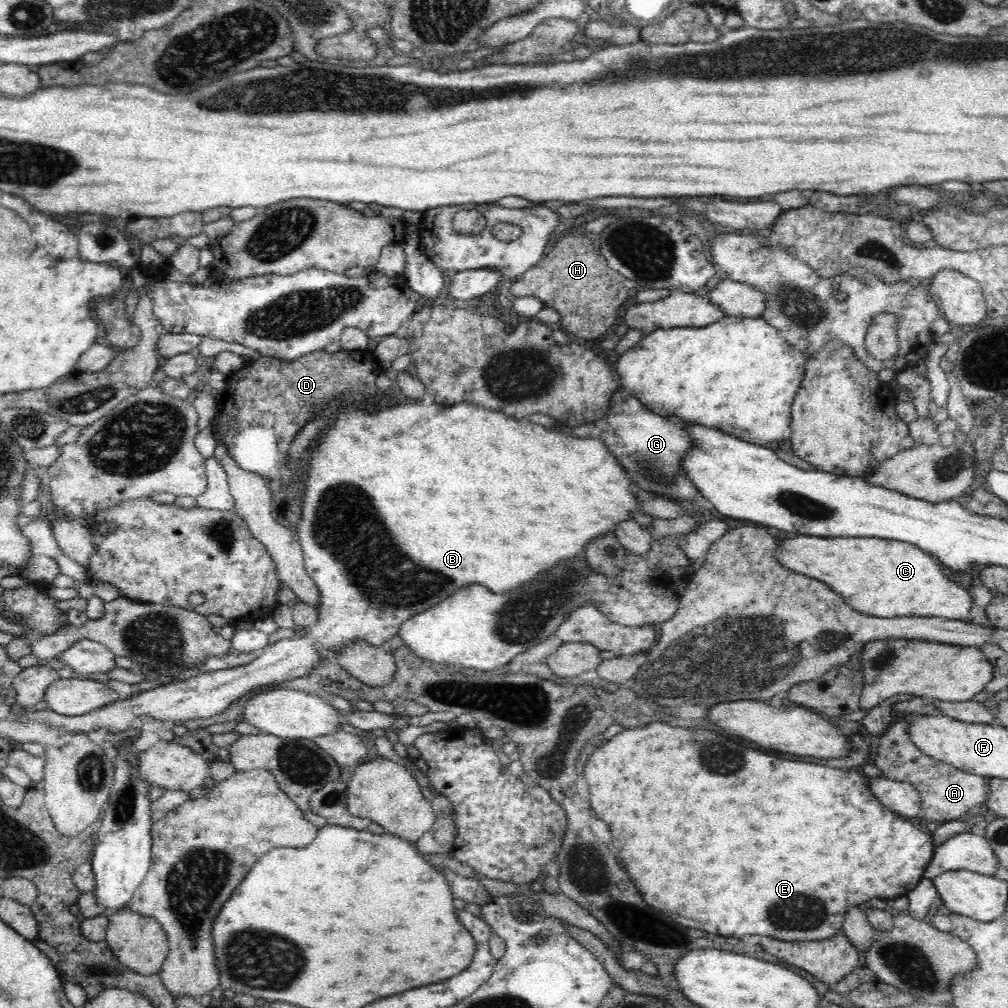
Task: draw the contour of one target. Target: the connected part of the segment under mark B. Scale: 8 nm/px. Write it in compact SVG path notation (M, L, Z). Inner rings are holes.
M422 403L406 404L386 410L358 410L356 406L344 408L342 414L336 418L336 422L328 428L328 434L324 436L322 444L318 446L316 454L312 456L308 470L310 476L306 480L305 499L303 504L302 518L298 523L297 538L303 550L303 559L307 574L314 579L320 594L320 603L317 608L317 620L306 627L304 633L295 633L288 638L280 638L276 642L269 643L266 648L260 650L259 655L250 664L238 668L225 668L212 672L196 674L186 680L178 680L159 687L144 691L139 695L132 695L126 699L118 699L116 702L106 704L105 707L96 711L87 712L80 716L64 716L50 710L35 710L24 707L11 711L4 719L13 721L32 722L60 727L75 733L86 733L105 729L109 738L110 734L118 734L130 729L135 720L143 716L150 716L162 722L180 724L182 721L212 718L228 710L232 704L239 702L240 698L249 695L251 692L258 692L259 689L277 687L286 680L302 678L306 675L319 676L322 668L322 650L332 652L338 656L348 645L364 641L374 647L381 647L394 634L398 634L400 626L412 614L421 613L422 610L432 608L434 604L440 604L450 592L458 592L458 588L466 584L482 584L490 588L492 592L510 592L510 588L518 588L518 584L526 584L526 580L534 580L538 572L546 572L550 564L558 564L558 560L566 560L566 556L578 556L592 540L596 540L602 534L612 532L618 522L622 520L632 521L636 513L644 513L641 502L634 493L633 483L630 476L623 471L623 466L611 455L610 448L603 440L590 437L566 436L559 430L544 428L546 421L539 424L518 422L502 412L492 412L474 404L460 403L455 405L441 405L433 403L432 406L422 406Z

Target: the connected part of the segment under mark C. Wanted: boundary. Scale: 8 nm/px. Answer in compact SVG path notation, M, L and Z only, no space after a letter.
M796 535L779 541L775 558L784 567L817 579L841 595L847 604L864 615L880 618L894 616L938 616L965 620L974 606L970 589L948 579L941 564L914 544L896 539Z

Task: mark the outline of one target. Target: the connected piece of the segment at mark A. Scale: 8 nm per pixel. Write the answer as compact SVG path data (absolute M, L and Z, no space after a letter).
M910 718L896 721L875 739L874 763L886 778L908 782L916 788L922 798L922 817L930 824L943 824L962 819L963 815L976 804L988 798L989 779L977 774L964 773L952 766L945 766L940 760L924 754L913 742L908 729Z

